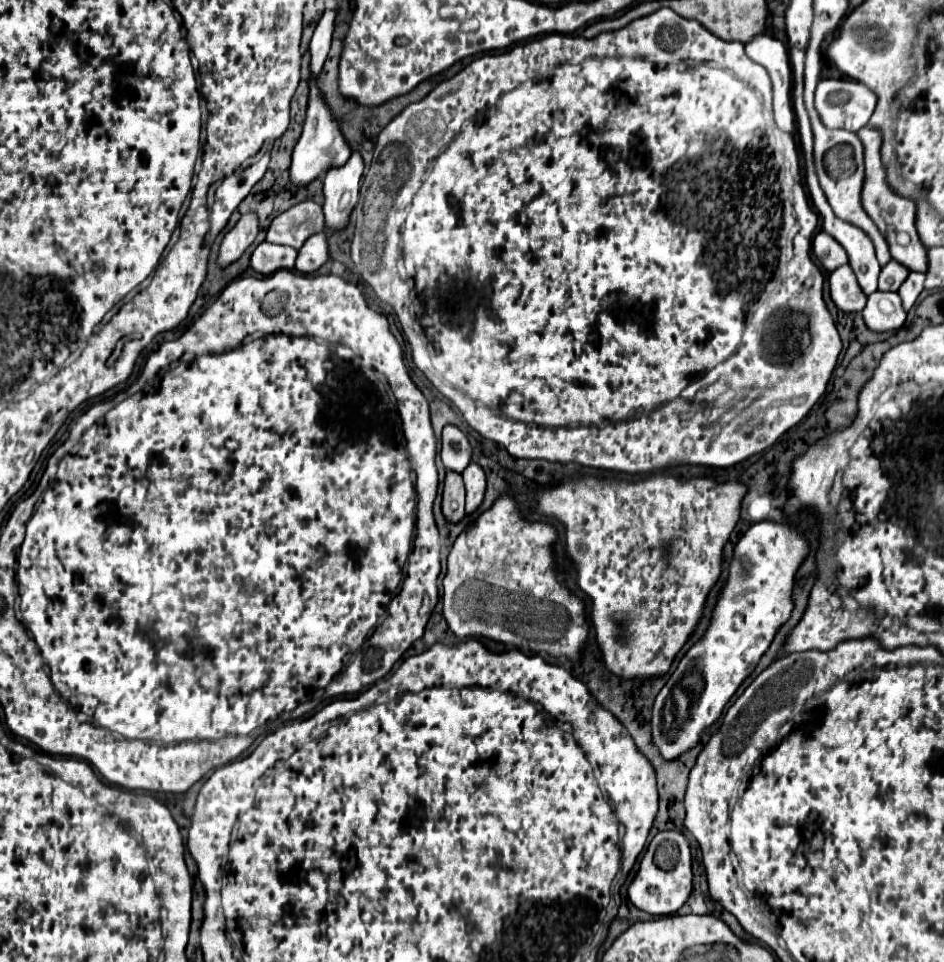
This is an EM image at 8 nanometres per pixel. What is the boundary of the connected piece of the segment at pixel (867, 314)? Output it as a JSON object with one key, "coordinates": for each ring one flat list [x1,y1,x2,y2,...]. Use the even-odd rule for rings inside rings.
{"coordinates":[[875,291,867,297,867,305,865,309,861,311,863,315,863,321,867,325,867,329,875,331,875,333,883,333,883,331,895,331,899,329,903,323,905,323,905,317,907,313,903,311,901,307,901,299,897,293,891,293,891,303,893,303,893,313,887,315,887,313,881,313,879,309,879,301,883,299,883,291]]}

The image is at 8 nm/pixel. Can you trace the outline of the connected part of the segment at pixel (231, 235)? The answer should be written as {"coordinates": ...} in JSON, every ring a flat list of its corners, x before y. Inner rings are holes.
{"coordinates":[[249,211,241,215,237,225,223,237,221,249,219,249,219,265,227,267,229,263,237,261,243,251,255,241,255,235,259,231,259,217,255,211]]}

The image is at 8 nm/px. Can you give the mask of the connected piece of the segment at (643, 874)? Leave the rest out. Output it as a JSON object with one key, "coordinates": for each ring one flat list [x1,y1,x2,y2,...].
{"coordinates":[[661,831,651,839,639,863,637,875,629,883,627,895,629,895,629,901,641,911,647,911,651,915,671,915,671,913,677,913,681,905,689,899,691,879,693,879,693,873,691,873,689,841,677,831]]}

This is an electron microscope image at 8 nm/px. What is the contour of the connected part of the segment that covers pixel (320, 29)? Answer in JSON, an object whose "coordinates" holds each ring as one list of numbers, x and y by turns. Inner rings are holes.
{"coordinates":[[325,9,325,13,321,15,319,19,319,25,313,33,313,39,311,39,311,45,309,45,309,51,311,51,311,71,315,75,321,73,323,69,323,63,329,55,329,47,331,47,331,35,333,35,333,29,335,29,335,11,333,9]]}

